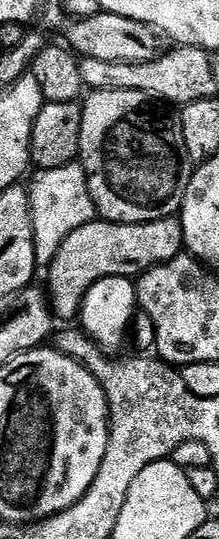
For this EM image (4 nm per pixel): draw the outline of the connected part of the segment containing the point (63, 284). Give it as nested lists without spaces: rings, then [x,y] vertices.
[[[174,217],[147,223],[85,223],[62,242],[54,260],[48,265],[48,298],[53,314],[59,320],[73,320],[79,314],[79,307],[89,287],[98,279],[117,275],[137,277],[149,267],[175,259],[183,247],[182,225]]]

